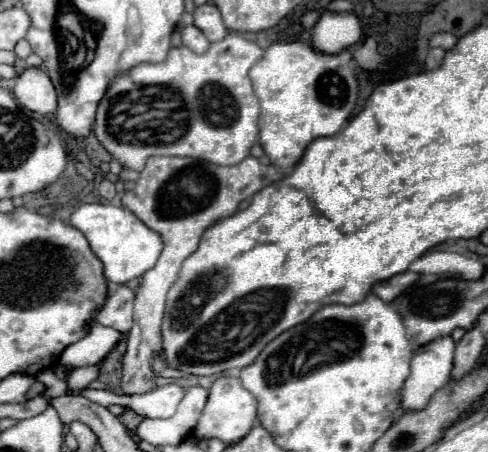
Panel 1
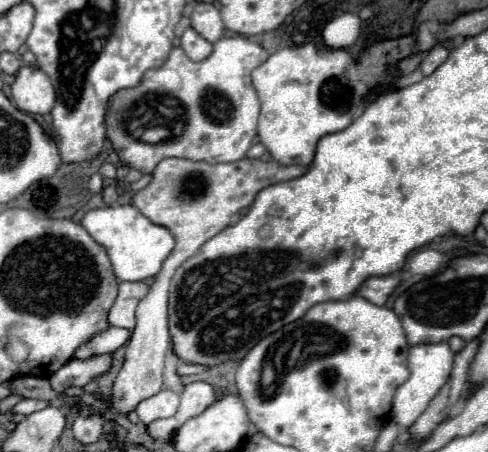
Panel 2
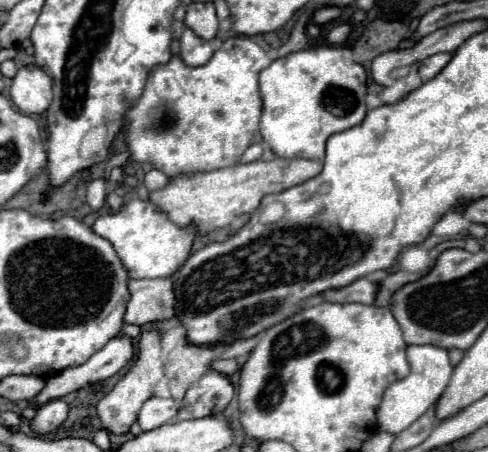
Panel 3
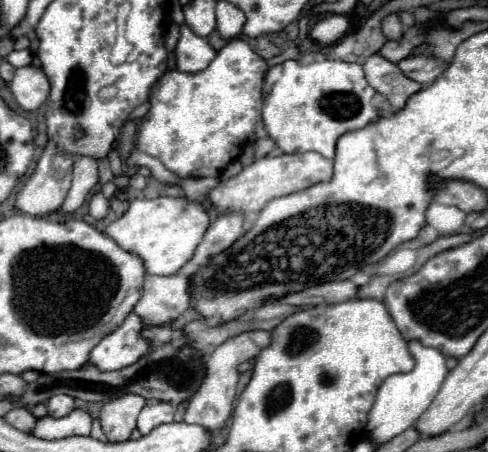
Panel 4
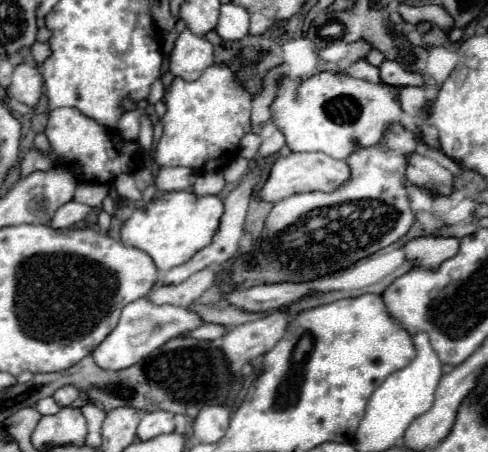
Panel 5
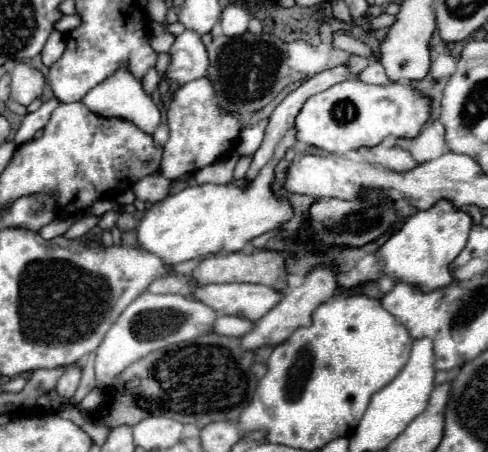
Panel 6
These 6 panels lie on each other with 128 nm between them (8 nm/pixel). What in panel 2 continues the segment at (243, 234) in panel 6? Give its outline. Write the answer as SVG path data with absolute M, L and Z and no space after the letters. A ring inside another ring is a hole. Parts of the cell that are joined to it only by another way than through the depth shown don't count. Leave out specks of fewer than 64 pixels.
M128 204L128 206L106 206L106 208L88 210L82 216L80 224L108 252L108 258L110 258L112 268L116 272L116 278L120 282L124 282L124 280L138 282L138 280L152 278L160 270L164 258L174 248L172 234L166 228L152 224L132 204Z

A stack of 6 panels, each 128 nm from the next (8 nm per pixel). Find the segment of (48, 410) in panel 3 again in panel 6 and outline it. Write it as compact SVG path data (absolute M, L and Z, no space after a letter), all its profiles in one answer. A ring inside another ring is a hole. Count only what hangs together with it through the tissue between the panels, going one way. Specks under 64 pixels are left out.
M66 366L66 368L64 368L64 376L58 380L56 392L58 392L62 398L72 398L74 392L76 392L76 388L78 388L80 376L82 376L82 370L80 370L80 368Z

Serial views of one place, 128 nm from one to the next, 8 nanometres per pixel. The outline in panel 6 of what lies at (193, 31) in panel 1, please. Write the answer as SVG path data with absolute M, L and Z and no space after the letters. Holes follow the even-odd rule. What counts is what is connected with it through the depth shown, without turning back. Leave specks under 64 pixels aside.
M184 30L170 48L170 66L166 70L166 78L178 84L186 84L206 76L208 68L208 52L200 40L200 34L192 30Z

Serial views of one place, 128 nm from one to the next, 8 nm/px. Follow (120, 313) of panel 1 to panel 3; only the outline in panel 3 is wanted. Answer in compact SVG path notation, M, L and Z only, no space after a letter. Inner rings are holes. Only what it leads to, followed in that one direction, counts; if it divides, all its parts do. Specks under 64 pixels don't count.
M170 278L152 280L130 280L128 282L130 300L126 304L124 322L126 324L156 324L170 320L174 316L174 290Z

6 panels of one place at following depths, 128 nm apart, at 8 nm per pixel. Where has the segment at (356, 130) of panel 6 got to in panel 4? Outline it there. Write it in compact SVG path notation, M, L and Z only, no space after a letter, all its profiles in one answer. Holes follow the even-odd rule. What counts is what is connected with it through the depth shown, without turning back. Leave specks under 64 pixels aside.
M328 58L312 64L286 60L266 72L262 120L268 136L284 154L312 150L324 158L334 158L336 140L342 134L360 130L380 118L372 106L372 94L374 90L364 78L362 64Z

